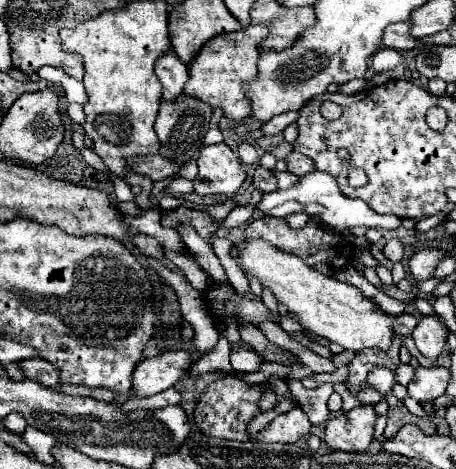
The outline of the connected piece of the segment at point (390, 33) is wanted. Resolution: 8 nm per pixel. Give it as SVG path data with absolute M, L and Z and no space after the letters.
M400 22L400 24L392 24L386 28L384 32L384 46L388 48L394 48L398 52L408 52L408 50L414 50L422 44L422 40L418 38L410 38L410 24L408 22Z

